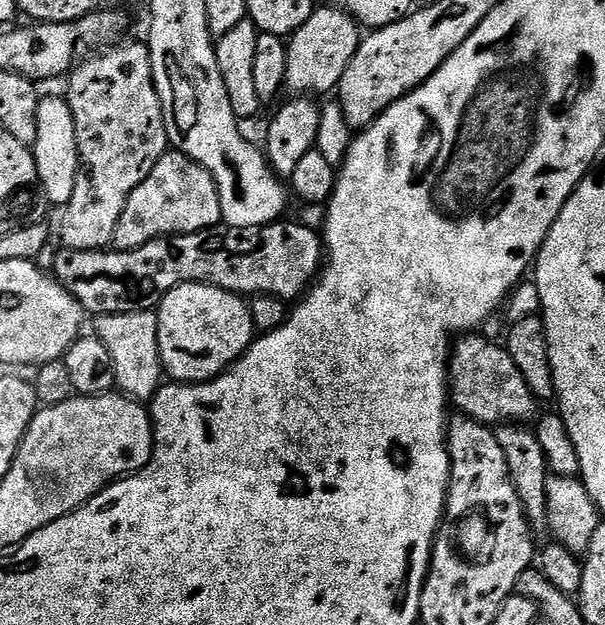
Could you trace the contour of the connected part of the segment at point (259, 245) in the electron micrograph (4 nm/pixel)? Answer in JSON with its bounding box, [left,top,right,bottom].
[53,220,325,316]

